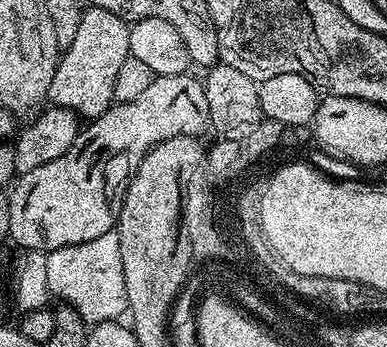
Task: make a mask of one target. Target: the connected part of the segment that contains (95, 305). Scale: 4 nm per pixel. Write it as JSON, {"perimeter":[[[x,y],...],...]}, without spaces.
{"perimeter":[[[115,230],[81,245],[64,246],[47,252],[46,279],[49,292],[72,306],[87,324],[113,322],[127,312],[121,249]]]}

